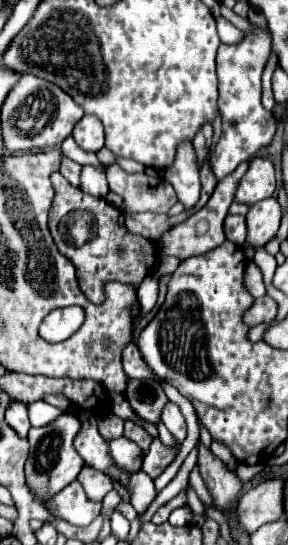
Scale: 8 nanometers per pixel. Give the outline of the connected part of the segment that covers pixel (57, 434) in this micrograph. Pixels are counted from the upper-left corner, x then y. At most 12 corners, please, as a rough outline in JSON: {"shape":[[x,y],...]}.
{"shape":[[65,413],[29,431],[25,481],[37,501],[73,483],[81,423]]}

